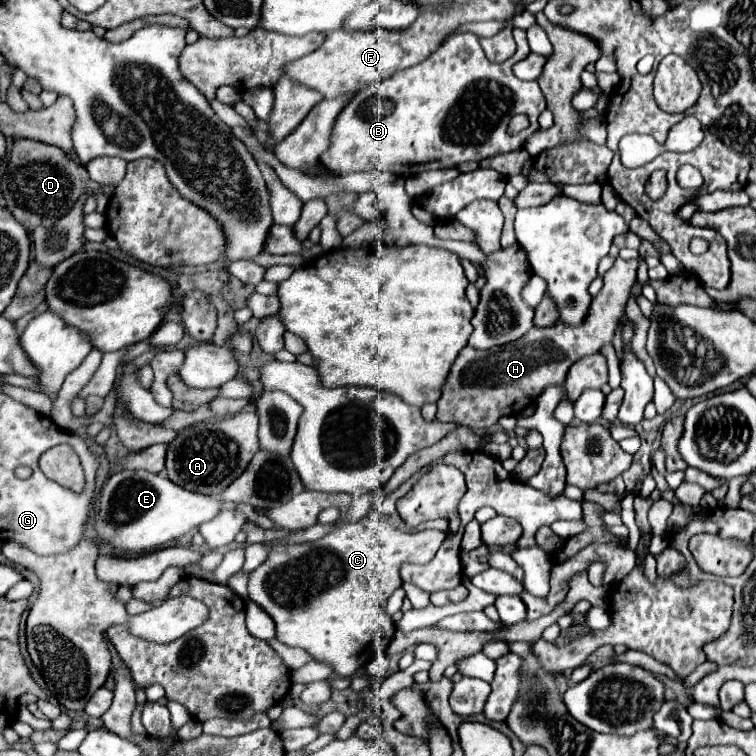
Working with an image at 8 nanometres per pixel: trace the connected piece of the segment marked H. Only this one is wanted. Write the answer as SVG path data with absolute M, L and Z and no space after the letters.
M616 258L616 264L604 274L604 288L592 300L588 320L584 320L580 328L566 328L566 324L556 322L548 328L532 328L520 340L500 348L474 350L466 346L450 368L442 388L442 398L438 400L436 420L464 424L472 430L486 430L494 426L500 416L520 416L546 386L564 382L566 372L574 362L598 352L602 344L612 340L620 316L624 318L624 306L630 298L630 290L636 284L638 262L640 258Z

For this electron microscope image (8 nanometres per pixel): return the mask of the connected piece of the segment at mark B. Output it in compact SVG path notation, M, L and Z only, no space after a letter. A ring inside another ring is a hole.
M514 28L512 36L518 44L518 50L502 64L494 64L484 56L476 34L462 32L450 36L422 64L396 72L394 76L360 90L340 112L332 130L332 144L320 156L322 164L338 176L362 170L386 170L402 176L402 166L442 162L446 168L456 168L462 162L480 162L484 158L520 148L526 138L538 130L538 116L546 108L546 100L536 82L526 82L514 76L512 66L530 54L530 46L524 30ZM516 114L526 114L530 126L518 134L508 134L510 118Z

